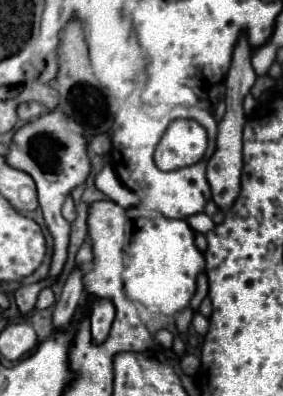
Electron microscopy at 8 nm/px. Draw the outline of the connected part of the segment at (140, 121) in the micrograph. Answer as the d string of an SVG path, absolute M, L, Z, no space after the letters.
M123 105L119 109L119 113L115 115L115 123L113 123L113 147L111 147L111 165L117 173L117 177L133 191L137 193L137 197L141 199L141 205L151 209L151 211L159 211L165 217L171 219L187 219L195 213L201 213L205 203L211 199L211 189L209 183L205 179L205 165L207 165L207 157L201 159L197 165L189 165L177 171L161 171L157 169L157 165L153 163L153 151L161 139L161 135L165 133L167 125L175 119L195 119L197 123L201 123L207 131L209 131L209 149L207 149L207 157L213 153L215 149L215 135L217 135L217 123L213 119L213 115L201 107L159 107L159 113L153 115L149 107L145 105Z

